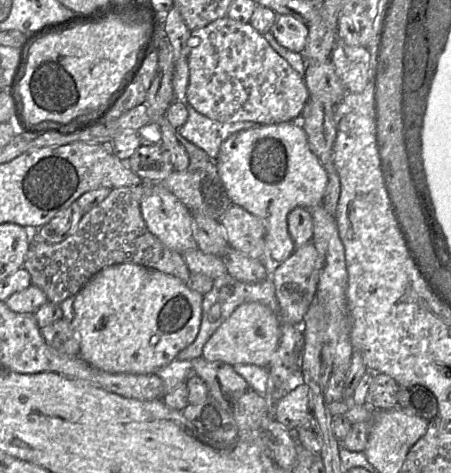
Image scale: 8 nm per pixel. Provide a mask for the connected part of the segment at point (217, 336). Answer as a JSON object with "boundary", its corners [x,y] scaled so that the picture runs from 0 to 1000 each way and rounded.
{"boundary":[[[545,638],[530,645],[452,725],[446,755],[459,763],[492,763],[512,774],[563,770],[594,778],[621,715],[621,677],[608,660],[574,638]]]}

